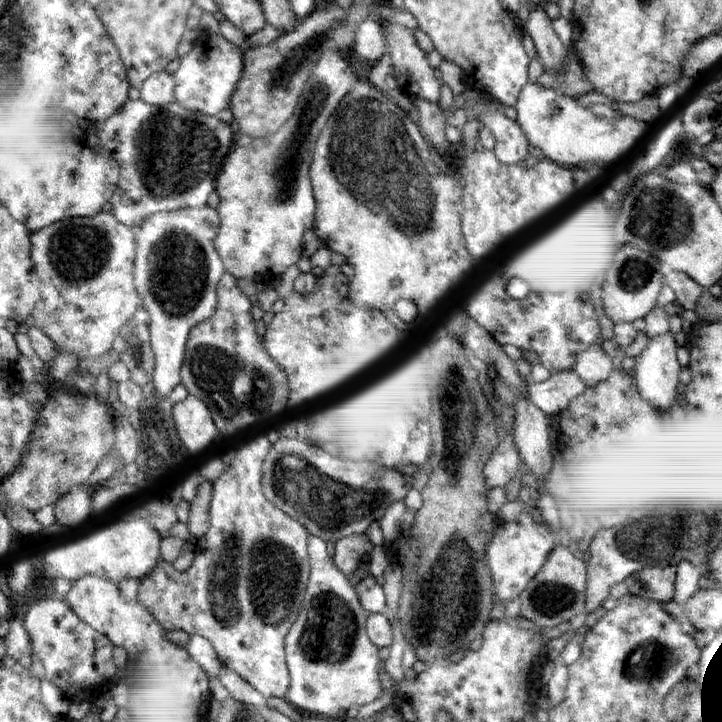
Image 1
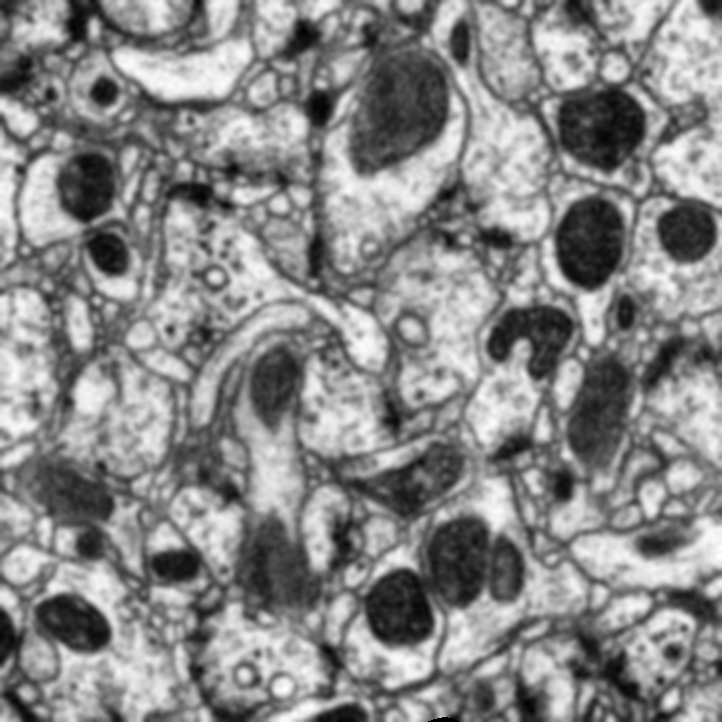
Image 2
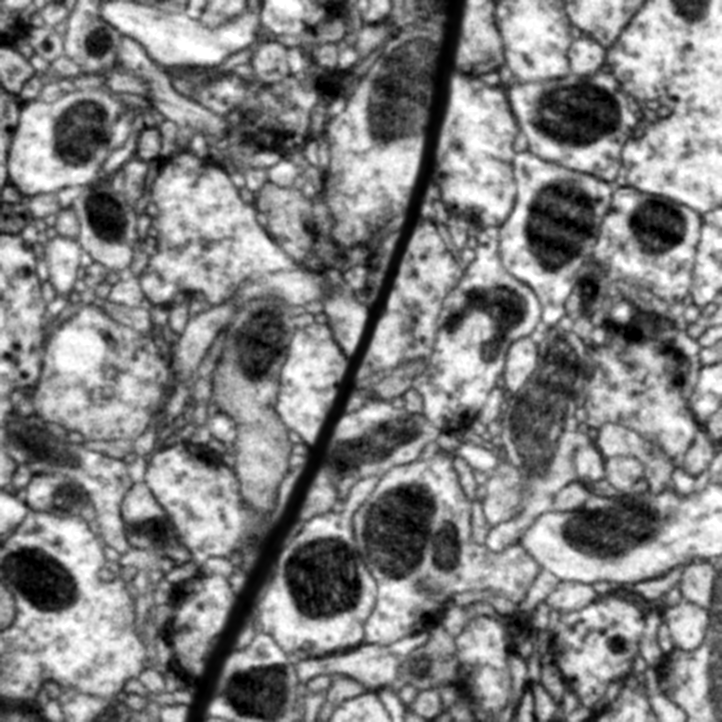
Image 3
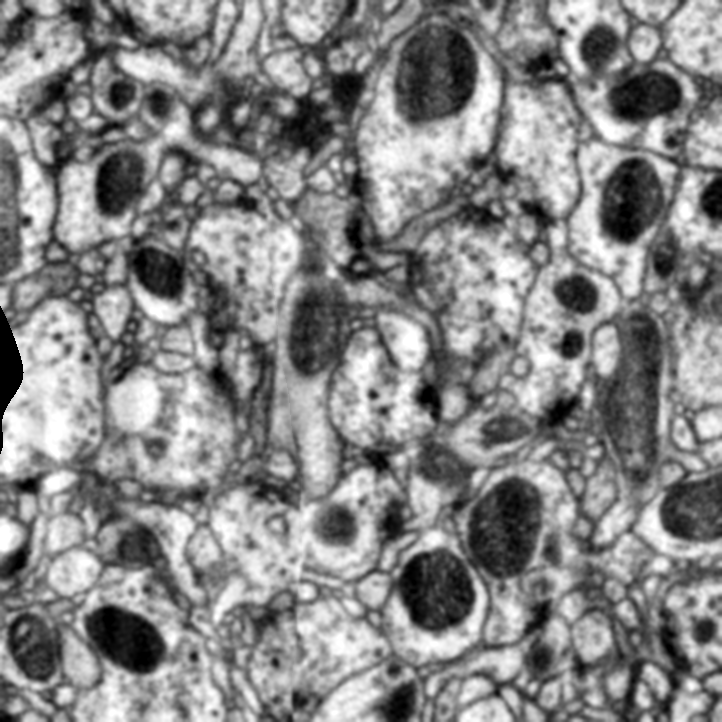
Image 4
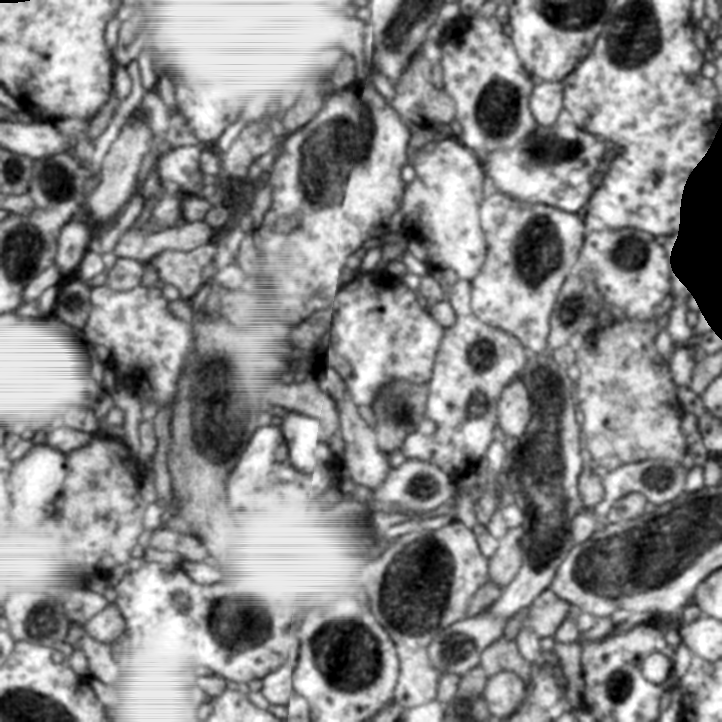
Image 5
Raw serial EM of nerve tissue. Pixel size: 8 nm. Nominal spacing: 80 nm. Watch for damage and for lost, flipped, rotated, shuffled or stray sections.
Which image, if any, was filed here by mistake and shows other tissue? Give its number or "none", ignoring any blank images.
none

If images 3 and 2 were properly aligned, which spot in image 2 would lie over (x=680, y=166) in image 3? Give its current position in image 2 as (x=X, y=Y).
(x=711, y=172)

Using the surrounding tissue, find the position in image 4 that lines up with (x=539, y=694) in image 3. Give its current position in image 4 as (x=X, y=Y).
(x=651, y=675)

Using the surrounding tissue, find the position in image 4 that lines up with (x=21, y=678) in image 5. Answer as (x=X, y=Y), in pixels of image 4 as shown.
(x=114, y=601)

